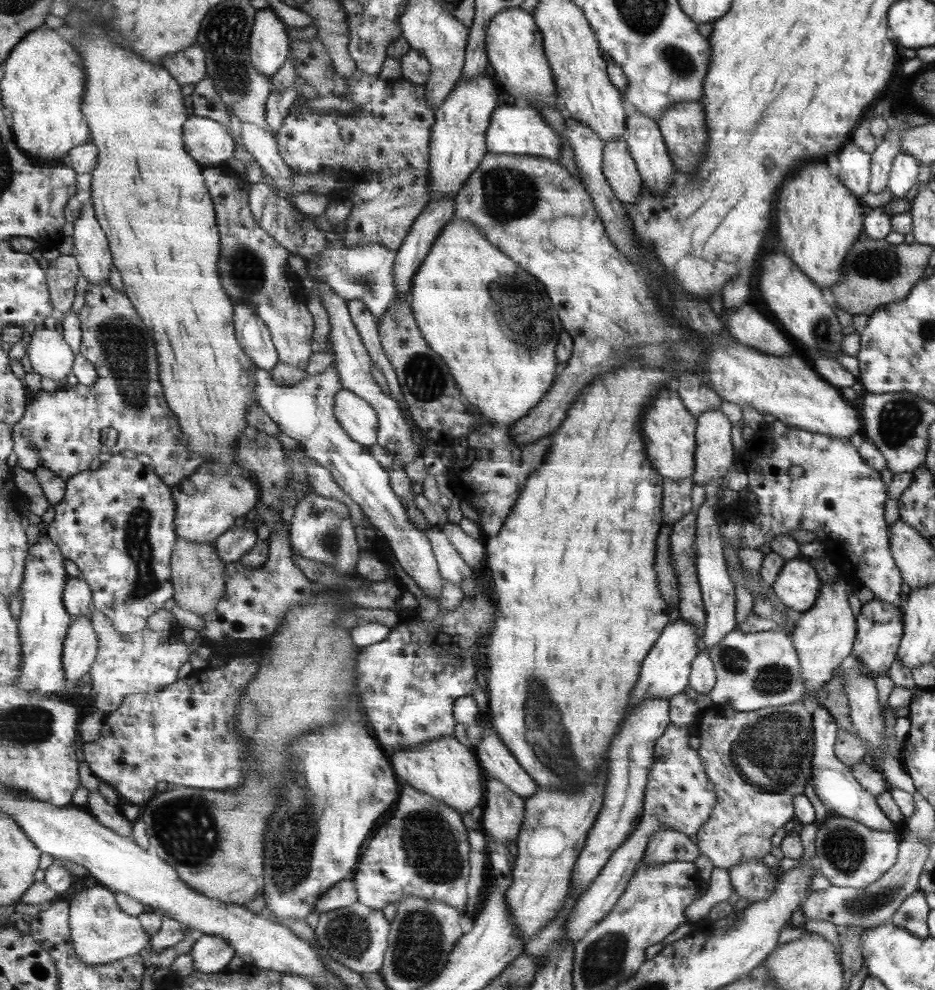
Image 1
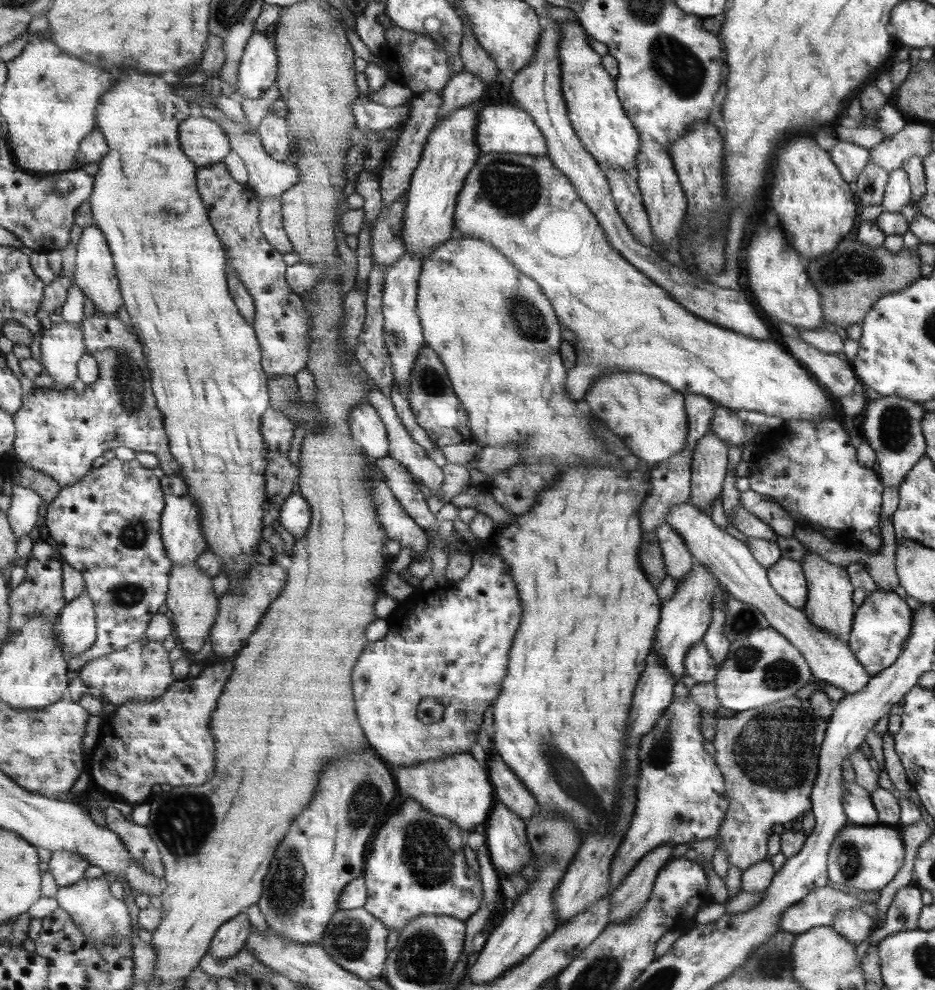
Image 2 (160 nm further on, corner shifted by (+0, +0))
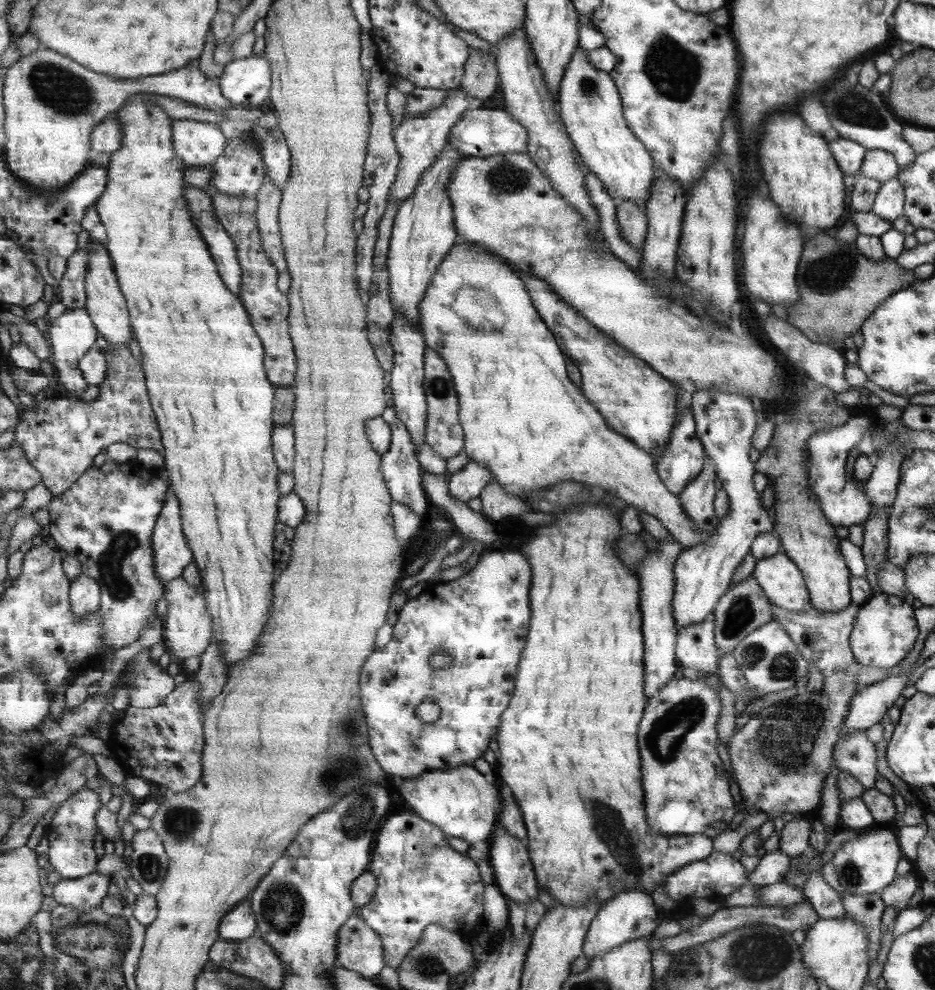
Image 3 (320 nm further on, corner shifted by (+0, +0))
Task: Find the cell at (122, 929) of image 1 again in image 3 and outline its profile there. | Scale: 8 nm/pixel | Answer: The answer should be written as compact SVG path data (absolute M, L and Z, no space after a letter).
M57 871L49 872L47 877L47 886L53 888L52 896L58 905L85 912L100 907L113 885L110 875L97 872L80 879L63 879L63 875Z

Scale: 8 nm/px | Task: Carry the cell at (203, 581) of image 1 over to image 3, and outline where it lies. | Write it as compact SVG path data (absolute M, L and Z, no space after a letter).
M183 575L166 586L165 598L169 602L169 609L163 618L166 631L163 643L167 651L178 663L191 656L200 657L209 648L214 636L215 625L208 609L208 601L184 579Z

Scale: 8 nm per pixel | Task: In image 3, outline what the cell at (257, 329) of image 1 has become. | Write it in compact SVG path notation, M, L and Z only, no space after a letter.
M191 183L184 184L184 196L187 196L192 219L207 241L225 284L240 296L243 275L238 248L217 216L214 198Z

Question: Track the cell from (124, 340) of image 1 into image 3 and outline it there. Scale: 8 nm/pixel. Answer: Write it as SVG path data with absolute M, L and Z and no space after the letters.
M111 346L105 354L107 355L108 372L107 379L105 379L105 382L99 386L99 397L89 402L72 402L72 400L68 400L68 396L64 398L59 397L52 400L47 398L42 402L35 402L35 409L23 406L23 409L21 410L21 422L18 424L17 428L15 428L15 441L18 440L21 443L21 446L25 449L25 452L29 457L29 460L32 461L32 465L42 474L43 484L51 490L54 497L59 497L65 492L68 492L69 489L71 489L73 485L81 479L81 476L83 476L85 472L93 466L92 464L93 460L95 460L95 456L99 456L101 452L105 452L105 449L109 448L111 444L115 444L115 442L125 442L125 444L129 444L129 446L133 446L135 449L156 448L163 453L164 444L162 441L162 432L160 431L160 425L158 424L158 419L156 413L154 412L152 401L150 400L148 382L146 380L143 362L137 362L137 360L133 358L133 354L131 354L129 347Z

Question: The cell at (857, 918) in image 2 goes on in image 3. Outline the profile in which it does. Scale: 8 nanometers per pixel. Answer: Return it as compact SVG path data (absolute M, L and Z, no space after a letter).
M811 871L804 880L802 894L821 919L845 917L839 895L823 879L820 871Z

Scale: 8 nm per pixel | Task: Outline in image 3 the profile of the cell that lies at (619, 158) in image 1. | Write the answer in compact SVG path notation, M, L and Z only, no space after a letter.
M615 202L615 224L621 238L633 249L641 250L647 238L648 219L641 208L632 202Z

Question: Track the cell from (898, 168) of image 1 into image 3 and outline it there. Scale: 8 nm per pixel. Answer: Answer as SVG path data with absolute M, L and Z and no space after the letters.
M893 177L883 183L876 192L871 211L875 216L893 222L901 216L904 208L904 189L900 181Z

